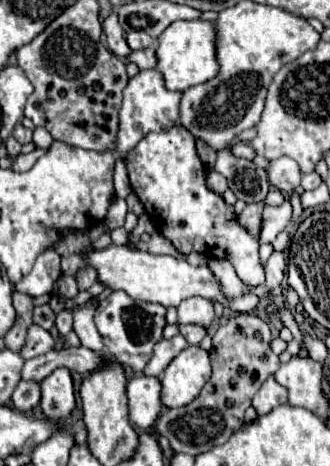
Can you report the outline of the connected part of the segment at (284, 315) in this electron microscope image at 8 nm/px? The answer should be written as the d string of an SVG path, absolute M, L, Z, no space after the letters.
M280 309L280 311L278 311L278 319L282 321L284 327L288 327L288 329L294 333L294 337L296 337L298 341L302 341L302 337L300 337L300 329L298 329L298 323L294 321L294 315L292 315L288 309Z

